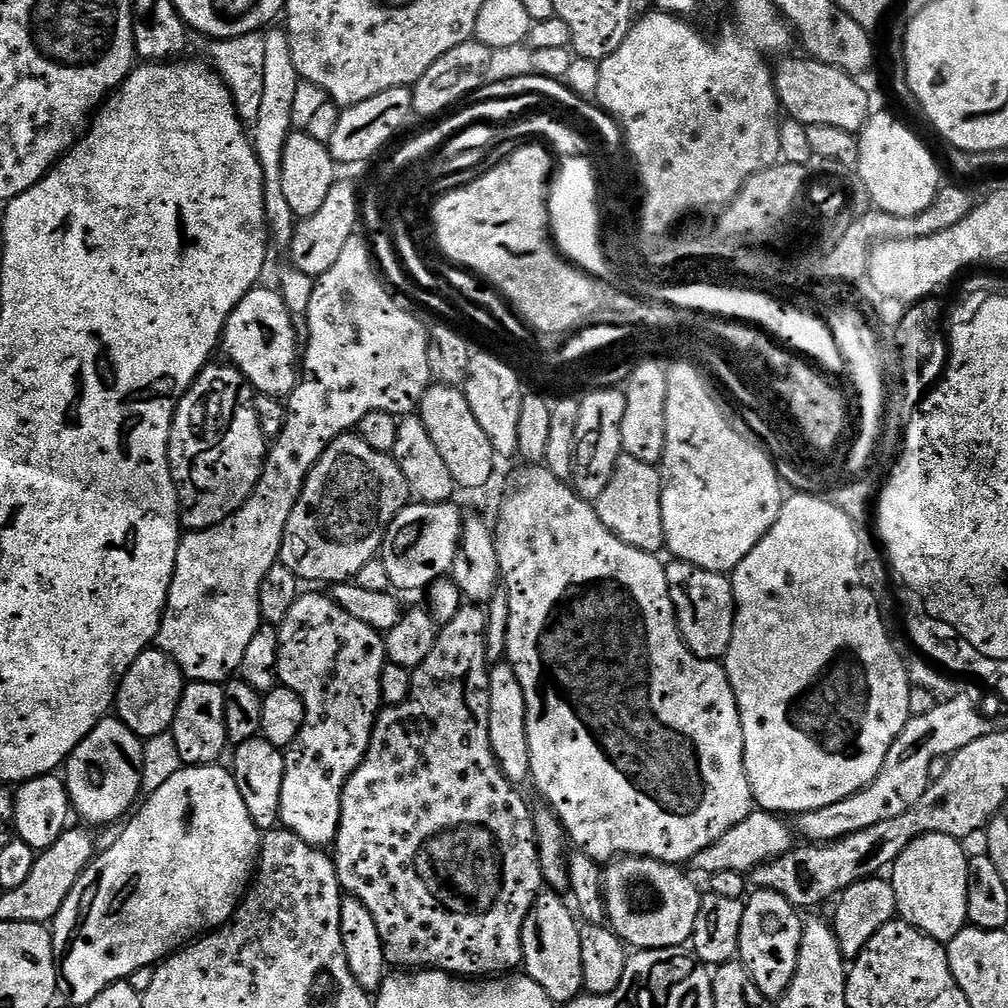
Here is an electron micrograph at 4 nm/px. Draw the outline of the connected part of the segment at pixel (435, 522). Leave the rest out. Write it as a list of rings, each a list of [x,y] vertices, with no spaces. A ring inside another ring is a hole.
[[[409,502],[394,518],[394,522],[390,522],[384,540],[380,544],[380,552],[384,555],[379,559],[386,568],[386,578],[393,589],[401,588],[404,592],[416,592],[424,587],[427,589],[451,571],[464,521],[463,514],[461,515],[454,505],[452,502],[447,504]],[[391,548],[396,548],[401,562],[408,567],[405,576],[403,570],[396,568],[395,562],[386,555]]]

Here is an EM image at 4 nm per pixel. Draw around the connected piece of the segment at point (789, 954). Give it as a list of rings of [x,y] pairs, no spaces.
[[[759,890],[751,894],[742,914],[738,960],[750,974],[754,986],[765,998],[775,1002],[788,989],[796,973],[804,924],[798,909],[780,894]]]

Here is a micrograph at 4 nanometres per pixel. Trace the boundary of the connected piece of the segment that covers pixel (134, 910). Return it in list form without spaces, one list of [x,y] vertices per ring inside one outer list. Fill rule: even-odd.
[[[216,764],[181,767],[180,772],[174,774],[174,778],[170,778],[170,782],[166,782],[160,789],[154,790],[154,794],[147,797],[135,809],[134,815],[123,825],[125,828],[121,830],[120,837],[101,856],[99,853],[84,869],[78,882],[74,882],[66,902],[62,902],[62,910],[58,910],[55,920],[50,924],[58,980],[63,991],[64,988],[68,991],[70,1003],[87,1006],[94,998],[98,998],[98,994],[102,994],[102,990],[106,990],[106,986],[116,984],[119,980],[127,980],[129,976],[133,976],[135,972],[143,968],[159,965],[167,960],[173,952],[185,947],[201,934],[220,928],[236,913],[237,906],[240,905],[244,893],[250,887],[250,881],[253,879],[256,865],[260,859],[262,832],[261,829],[254,826],[254,822],[250,818],[250,810],[246,810],[246,802],[242,802],[242,794],[236,785],[235,776],[227,767],[220,767]]]

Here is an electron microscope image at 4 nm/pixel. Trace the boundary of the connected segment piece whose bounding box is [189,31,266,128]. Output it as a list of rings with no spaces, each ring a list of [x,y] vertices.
[[[263,31],[238,35],[236,38],[214,40],[200,33],[189,37],[189,47],[197,57],[209,62],[209,65],[222,78],[230,90],[236,113],[245,124],[252,128],[258,120],[258,113],[263,97],[264,65],[265,65],[265,33]]]

